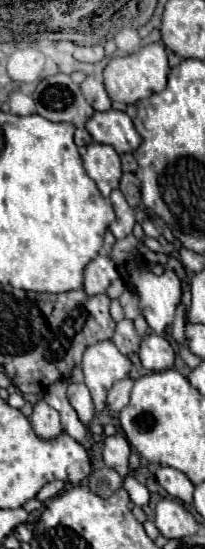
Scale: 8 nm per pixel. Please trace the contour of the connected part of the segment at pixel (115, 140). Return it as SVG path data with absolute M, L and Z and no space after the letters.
M118 110L94 112L94 116L86 122L86 130L90 132L94 142L114 146L118 154L134 152L142 142L130 116Z

